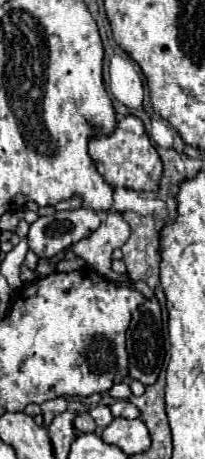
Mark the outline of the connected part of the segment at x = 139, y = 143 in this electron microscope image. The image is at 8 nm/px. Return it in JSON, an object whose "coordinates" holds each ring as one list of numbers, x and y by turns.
{"coordinates":[[124,116,118,122,118,128,110,136,96,136,88,144,88,152,96,162,98,172,112,188,130,188,138,192,154,192,160,186,162,178,162,160,156,148,150,142,150,136,144,130,144,124,136,116]]}

